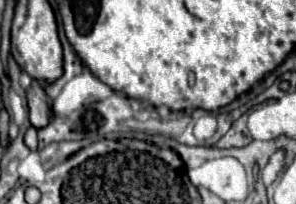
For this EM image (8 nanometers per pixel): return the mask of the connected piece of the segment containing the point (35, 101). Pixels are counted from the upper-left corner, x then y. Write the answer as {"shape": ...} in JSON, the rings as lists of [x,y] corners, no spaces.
{"shape":[[[33,81],[31,87],[27,89],[27,101],[29,101],[31,125],[35,129],[45,127],[51,119],[51,107],[49,107],[49,101],[47,101],[47,95],[45,95],[43,87],[37,81]]]}

